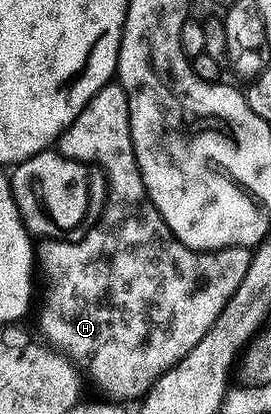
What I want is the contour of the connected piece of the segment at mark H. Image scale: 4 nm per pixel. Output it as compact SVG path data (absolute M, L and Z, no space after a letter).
M108 83L105 87L101 87L101 91L97 91L97 95L93 95L93 99L89 99L89 103L81 111L81 115L77 115L77 119L73 119L73 123L69 123L66 131L59 136L57 149L69 159L94 163L103 170L107 176L107 202L103 205L103 213L78 239L43 239L38 242L37 265L42 276L43 273L47 276L49 285L47 302L44 303L43 310L39 313L39 325L43 328L44 333L42 336L60 352L66 353L76 365L86 371L86 374L88 371L105 392L115 396L112 398L142 398L143 394L151 388L151 384L167 369L174 369L185 354L193 351L193 347L197 347L197 343L201 343L201 339L207 334L209 327L213 327L213 323L217 319L217 315L221 315L225 303L229 303L229 299L235 294L237 287L241 287L241 279L245 279L245 271L249 271L252 250L245 247L225 247L224 249L208 249L206 251L190 249L185 247L185 243L181 243L181 239L177 239L177 235L173 235L173 231L169 231L165 219L161 219L157 207L153 207L153 203L145 191L145 183L141 179L141 171L137 167L137 155L133 155L133 139L129 131L129 103L125 91L119 84Z

